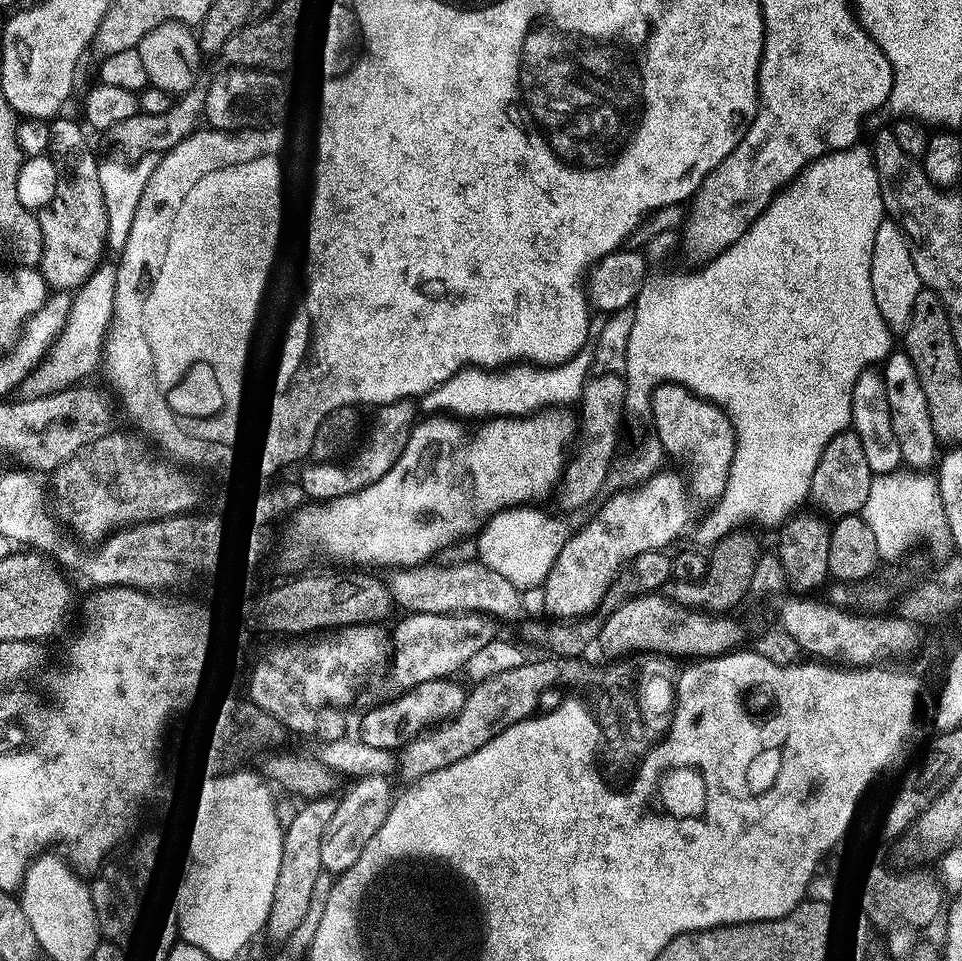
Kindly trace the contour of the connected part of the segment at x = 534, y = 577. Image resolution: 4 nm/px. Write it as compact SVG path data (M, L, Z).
M520 505L496 512L476 538L477 561L521 590L543 585L568 537L566 532L555 532L551 518L542 516L538 508Z

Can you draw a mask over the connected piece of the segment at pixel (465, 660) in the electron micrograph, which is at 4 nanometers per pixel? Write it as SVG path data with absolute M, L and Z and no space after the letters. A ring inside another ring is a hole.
M414 612L405 617L396 628L396 636L402 640L402 658L394 655L388 673L381 680L367 681L366 692L368 688L372 702L394 700L414 686L422 686L422 682L455 677L459 668L460 671L467 669L470 658L482 646L490 646L498 638L497 621L483 612L450 612L446 616Z

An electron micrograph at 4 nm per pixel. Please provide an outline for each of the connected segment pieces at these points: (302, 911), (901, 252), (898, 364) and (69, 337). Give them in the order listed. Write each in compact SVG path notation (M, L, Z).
M324 796L322 799L307 801L304 807L285 829L284 845L286 859L279 871L278 886L275 887L274 902L271 903L267 927L269 933L286 937L298 928L299 923L309 912L314 900L312 896L318 884L319 876L323 875L322 845L335 823L339 810L339 799L334 796Z
M886 218L874 236L874 248L871 251L871 289L874 293L875 306L882 315L889 329L894 334L903 333L913 316L914 301L922 291L918 272L910 258L908 241L899 224Z
M903 350L889 352L888 359L883 361L882 375L886 390L886 402L890 408L890 422L894 428L894 435L898 438L898 450L902 450L902 461L909 469L928 470L938 460L938 441L934 434L934 426L930 426L930 410L926 406L926 394L922 394L922 382L918 378L918 370L914 362L910 362L908 353Z
M102 262L79 286L70 300L70 314L64 323L64 329L52 341L48 355L41 360L31 374L31 381L60 391L79 383L83 376L91 374L101 367L104 358L104 340L108 337L108 328L114 314L114 282L116 264Z

